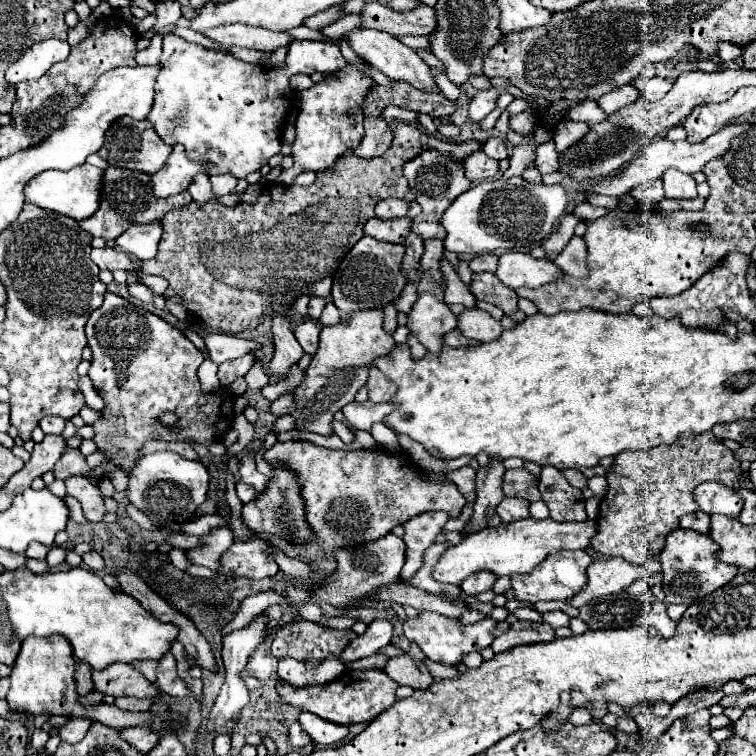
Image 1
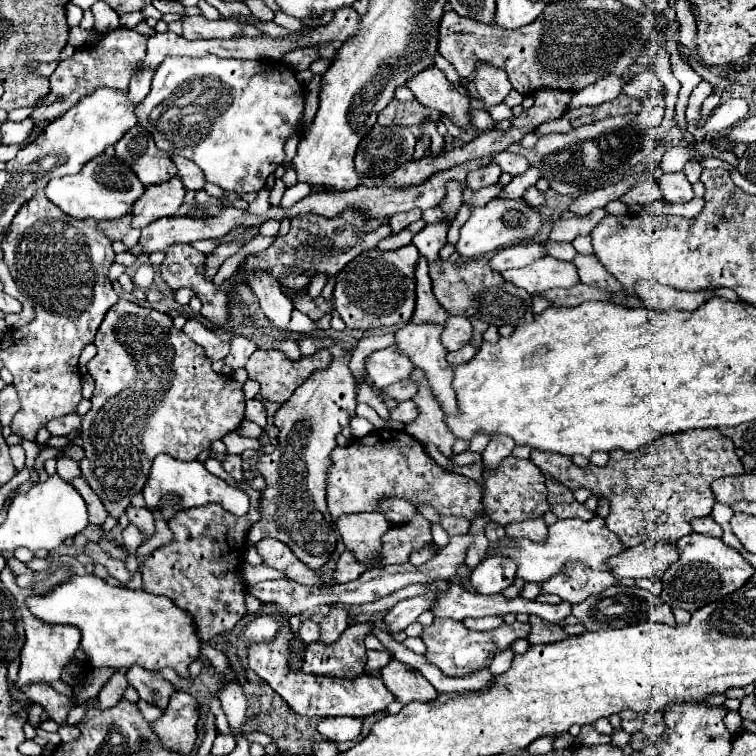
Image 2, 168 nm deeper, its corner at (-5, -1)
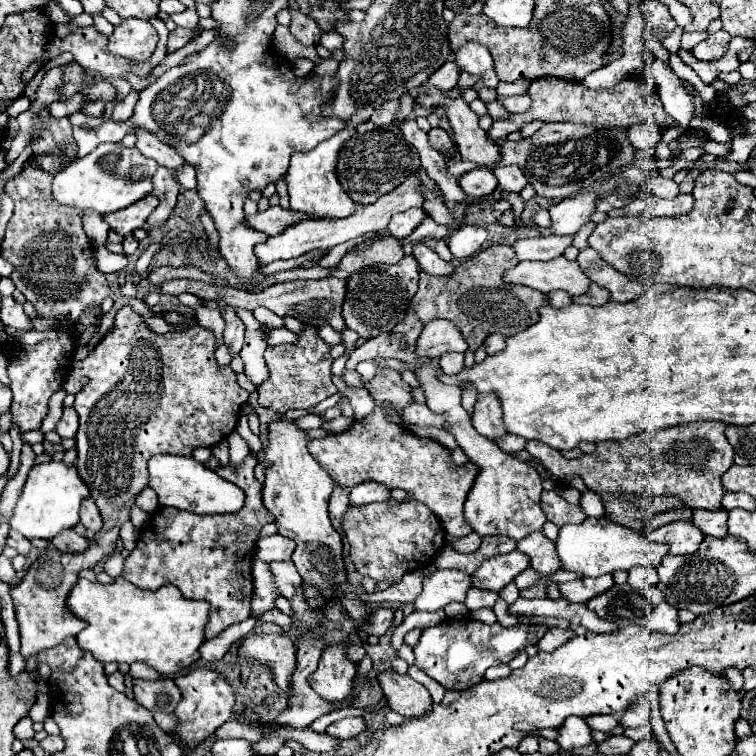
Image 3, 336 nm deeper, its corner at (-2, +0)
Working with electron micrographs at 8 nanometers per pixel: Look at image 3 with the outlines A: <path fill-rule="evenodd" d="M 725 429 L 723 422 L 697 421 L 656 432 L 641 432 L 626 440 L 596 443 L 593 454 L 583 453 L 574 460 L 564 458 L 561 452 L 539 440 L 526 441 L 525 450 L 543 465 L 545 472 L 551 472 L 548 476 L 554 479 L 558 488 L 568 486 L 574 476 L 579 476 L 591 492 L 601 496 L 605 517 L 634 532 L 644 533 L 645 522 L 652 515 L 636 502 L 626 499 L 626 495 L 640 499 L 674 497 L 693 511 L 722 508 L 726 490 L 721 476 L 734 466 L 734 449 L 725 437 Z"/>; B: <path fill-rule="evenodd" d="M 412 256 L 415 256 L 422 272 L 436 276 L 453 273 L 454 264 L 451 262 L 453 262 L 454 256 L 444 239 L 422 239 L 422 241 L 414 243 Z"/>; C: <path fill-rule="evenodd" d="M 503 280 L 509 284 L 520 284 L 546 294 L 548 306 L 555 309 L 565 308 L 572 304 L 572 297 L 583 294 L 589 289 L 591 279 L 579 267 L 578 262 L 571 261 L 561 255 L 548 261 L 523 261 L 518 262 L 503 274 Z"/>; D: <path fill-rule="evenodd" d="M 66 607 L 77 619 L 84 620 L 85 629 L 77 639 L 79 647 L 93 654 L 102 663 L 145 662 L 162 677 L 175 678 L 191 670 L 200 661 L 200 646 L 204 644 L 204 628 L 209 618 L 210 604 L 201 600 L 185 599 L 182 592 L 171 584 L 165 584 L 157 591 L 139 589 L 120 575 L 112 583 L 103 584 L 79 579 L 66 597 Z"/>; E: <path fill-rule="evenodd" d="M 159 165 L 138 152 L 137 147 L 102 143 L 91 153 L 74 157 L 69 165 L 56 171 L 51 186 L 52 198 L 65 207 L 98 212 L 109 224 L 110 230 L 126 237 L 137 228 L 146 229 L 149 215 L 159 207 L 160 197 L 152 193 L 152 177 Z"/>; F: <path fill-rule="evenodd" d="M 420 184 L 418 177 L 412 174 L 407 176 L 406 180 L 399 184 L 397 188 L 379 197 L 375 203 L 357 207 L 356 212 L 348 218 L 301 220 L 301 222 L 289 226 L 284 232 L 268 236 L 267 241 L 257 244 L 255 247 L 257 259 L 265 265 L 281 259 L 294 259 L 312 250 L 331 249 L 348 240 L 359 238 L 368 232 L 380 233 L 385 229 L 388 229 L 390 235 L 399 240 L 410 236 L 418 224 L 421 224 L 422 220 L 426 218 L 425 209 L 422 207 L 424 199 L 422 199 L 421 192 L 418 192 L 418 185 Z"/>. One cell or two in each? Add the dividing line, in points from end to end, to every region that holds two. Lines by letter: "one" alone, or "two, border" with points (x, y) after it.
A: one
B: two, border (421, 241), (427, 243), (450, 263)
C: two, border (546, 294), (551, 290), (563, 290), (572, 296)
D: one
E: two, border (151, 193), (149, 192), (122, 209), (110, 211), (102, 215)
F: two, border (421, 207), (415, 206), (395, 213), (388, 221), (388, 228)

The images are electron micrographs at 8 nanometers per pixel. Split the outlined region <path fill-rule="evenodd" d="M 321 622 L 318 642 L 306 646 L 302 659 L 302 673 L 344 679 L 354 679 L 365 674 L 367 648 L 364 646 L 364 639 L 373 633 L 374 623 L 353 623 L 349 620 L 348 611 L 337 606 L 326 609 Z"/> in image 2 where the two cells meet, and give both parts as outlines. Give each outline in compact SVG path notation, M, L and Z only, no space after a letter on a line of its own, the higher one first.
M337 606L326 609L325 617L321 622L318 642L322 644L331 644L337 641L337 637L340 637L341 632L344 632L351 623L348 611Z
M351 622L349 627L344 632L341 632L340 637L337 637L337 641L334 643L322 644L314 642L311 645L307 645L302 659L302 673L344 679L354 679L359 677L359 675L365 674L367 648L364 646L364 639L366 639L367 635L373 633L374 628L375 625L371 622Z

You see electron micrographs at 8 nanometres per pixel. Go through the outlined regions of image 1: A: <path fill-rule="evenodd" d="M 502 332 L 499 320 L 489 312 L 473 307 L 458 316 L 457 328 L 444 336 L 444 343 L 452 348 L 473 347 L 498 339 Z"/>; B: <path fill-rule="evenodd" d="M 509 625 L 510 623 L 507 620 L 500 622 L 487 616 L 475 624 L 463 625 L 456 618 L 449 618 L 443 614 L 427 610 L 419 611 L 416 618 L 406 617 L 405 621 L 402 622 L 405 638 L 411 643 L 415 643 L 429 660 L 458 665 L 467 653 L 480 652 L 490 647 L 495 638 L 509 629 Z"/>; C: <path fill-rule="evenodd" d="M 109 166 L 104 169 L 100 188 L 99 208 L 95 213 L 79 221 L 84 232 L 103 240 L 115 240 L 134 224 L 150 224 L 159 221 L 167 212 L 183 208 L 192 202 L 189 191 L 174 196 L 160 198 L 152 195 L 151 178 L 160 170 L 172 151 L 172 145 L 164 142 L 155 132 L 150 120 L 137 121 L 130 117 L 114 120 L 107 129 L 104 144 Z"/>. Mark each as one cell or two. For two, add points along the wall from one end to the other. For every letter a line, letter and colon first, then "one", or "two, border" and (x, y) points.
A: two, border (458, 328), (464, 336), (477, 339), (480, 342)
B: one
C: two, border (110, 165), (119, 165), (131, 170), (147, 171), (152, 174)

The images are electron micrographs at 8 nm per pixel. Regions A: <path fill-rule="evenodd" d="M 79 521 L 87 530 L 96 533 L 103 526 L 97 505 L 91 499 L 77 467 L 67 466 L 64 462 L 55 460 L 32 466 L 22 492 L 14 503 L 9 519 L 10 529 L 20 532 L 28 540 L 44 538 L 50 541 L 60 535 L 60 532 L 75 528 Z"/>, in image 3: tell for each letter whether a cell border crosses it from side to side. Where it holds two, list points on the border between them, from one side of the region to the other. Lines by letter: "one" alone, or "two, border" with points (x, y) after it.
A: two, border (89, 495), (80, 502), (80, 520)

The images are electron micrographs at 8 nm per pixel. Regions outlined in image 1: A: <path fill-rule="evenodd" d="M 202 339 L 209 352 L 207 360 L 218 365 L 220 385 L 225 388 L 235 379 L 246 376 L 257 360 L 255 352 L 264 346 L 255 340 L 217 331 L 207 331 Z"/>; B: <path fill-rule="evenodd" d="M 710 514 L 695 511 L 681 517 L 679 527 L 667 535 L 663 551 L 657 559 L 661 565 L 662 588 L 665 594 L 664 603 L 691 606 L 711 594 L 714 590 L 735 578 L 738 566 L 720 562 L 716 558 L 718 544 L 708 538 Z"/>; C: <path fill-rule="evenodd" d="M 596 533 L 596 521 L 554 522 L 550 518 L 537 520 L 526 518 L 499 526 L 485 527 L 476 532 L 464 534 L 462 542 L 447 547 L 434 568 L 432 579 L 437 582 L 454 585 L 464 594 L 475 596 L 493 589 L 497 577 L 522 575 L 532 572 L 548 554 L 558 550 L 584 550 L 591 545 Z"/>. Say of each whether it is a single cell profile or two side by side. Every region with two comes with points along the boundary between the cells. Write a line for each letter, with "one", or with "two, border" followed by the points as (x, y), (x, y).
A: two, border (254, 353), (248, 351), (243, 355), (228, 359), (218, 365)
B: two, border (678, 527), (693, 530), (707, 535)
C: two, border (497, 576), (490, 571), (474, 571), (457, 586)

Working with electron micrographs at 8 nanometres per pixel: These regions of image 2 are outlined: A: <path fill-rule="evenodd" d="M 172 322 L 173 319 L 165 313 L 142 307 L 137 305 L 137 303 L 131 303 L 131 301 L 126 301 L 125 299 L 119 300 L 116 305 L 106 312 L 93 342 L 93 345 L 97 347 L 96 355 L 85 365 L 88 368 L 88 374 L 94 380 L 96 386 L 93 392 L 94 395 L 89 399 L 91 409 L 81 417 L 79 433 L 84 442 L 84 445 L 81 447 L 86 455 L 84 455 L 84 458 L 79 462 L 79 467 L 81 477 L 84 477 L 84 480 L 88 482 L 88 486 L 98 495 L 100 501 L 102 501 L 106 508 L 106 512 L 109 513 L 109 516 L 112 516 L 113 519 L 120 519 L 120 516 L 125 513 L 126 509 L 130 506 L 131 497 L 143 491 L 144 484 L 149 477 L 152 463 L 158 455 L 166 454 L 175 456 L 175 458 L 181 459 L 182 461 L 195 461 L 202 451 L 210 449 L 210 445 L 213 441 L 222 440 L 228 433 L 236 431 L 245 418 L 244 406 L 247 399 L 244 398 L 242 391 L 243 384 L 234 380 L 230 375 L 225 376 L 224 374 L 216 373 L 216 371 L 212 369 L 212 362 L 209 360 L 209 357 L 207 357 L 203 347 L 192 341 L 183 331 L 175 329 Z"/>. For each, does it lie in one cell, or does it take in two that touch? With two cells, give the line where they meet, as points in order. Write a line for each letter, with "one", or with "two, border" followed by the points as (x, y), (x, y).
A: one

